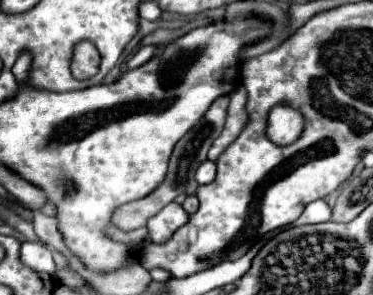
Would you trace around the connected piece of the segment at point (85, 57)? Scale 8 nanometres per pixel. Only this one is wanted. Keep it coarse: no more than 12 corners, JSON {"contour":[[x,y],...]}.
{"contour":[[91,41],[73,49],[71,73],[89,79],[97,73],[99,51]]}

